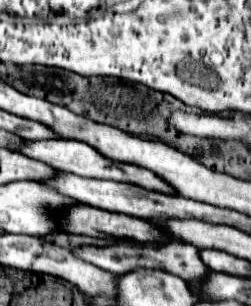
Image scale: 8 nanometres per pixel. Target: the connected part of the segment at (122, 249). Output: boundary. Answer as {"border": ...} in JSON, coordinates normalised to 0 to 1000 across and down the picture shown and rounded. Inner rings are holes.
{"border":[[[709,784],[637,797],[637,804],[518,804],[518,797],[486,797],[486,791],[422,804],[422,810],[319,804],[319,810],[295,810],[287,830],[311,830],[311,843],[335,843],[343,856],[359,856],[406,882],[430,882],[446,895],[510,895],[550,876],[598,876],[598,882],[653,882],[653,889],[701,895],[709,908],[741,915],[749,928],[813,922],[837,889],[837,876],[813,869],[813,856],[797,850],[797,810],[749,804],[741,791],[709,791]]]}

